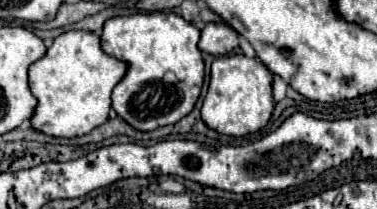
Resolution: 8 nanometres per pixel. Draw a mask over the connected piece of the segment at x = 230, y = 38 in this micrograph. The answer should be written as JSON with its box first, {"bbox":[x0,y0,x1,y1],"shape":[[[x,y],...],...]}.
{"bbox":[199,22,239,56],"shape":[[[211,22],[201,30],[199,48],[213,56],[223,56],[239,48],[239,34],[225,22]]]}

